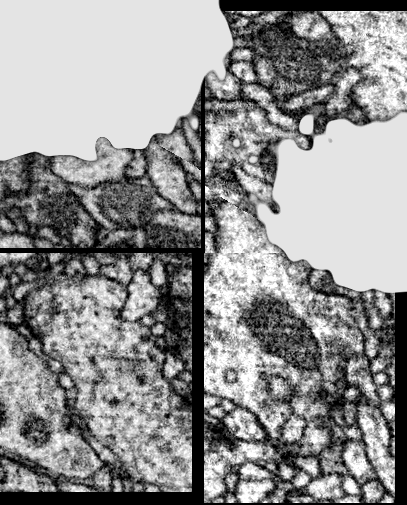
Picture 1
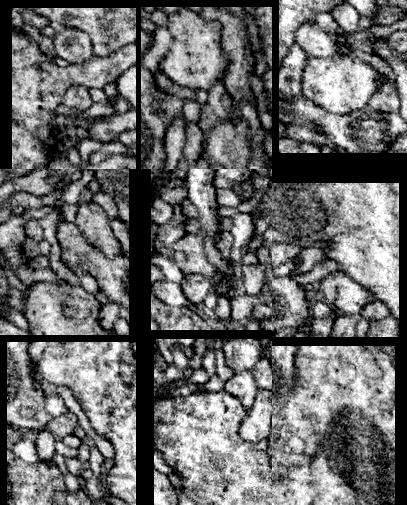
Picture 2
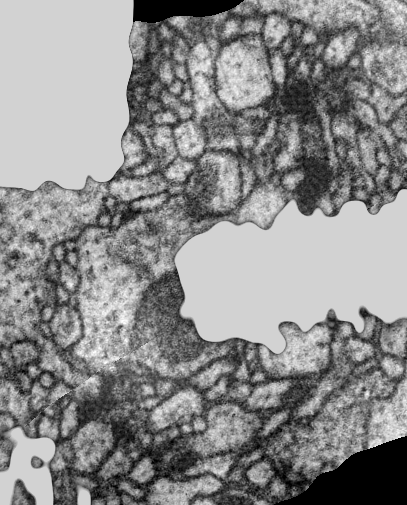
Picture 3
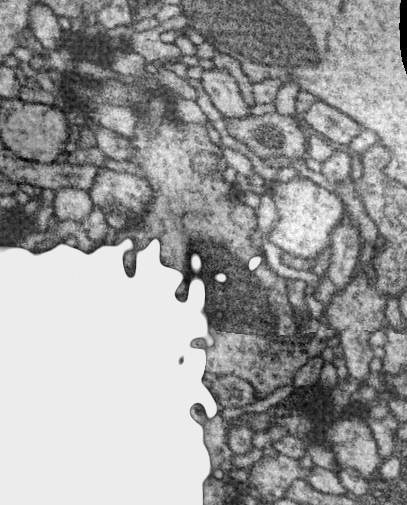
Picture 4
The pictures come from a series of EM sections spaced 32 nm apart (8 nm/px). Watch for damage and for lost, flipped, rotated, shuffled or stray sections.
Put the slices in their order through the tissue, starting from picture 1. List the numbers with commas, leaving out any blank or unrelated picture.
1, 2, 3, 4

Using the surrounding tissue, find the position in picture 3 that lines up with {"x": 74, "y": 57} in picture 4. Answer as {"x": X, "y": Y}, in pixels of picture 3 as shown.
{"x": 326, "y": 81}

